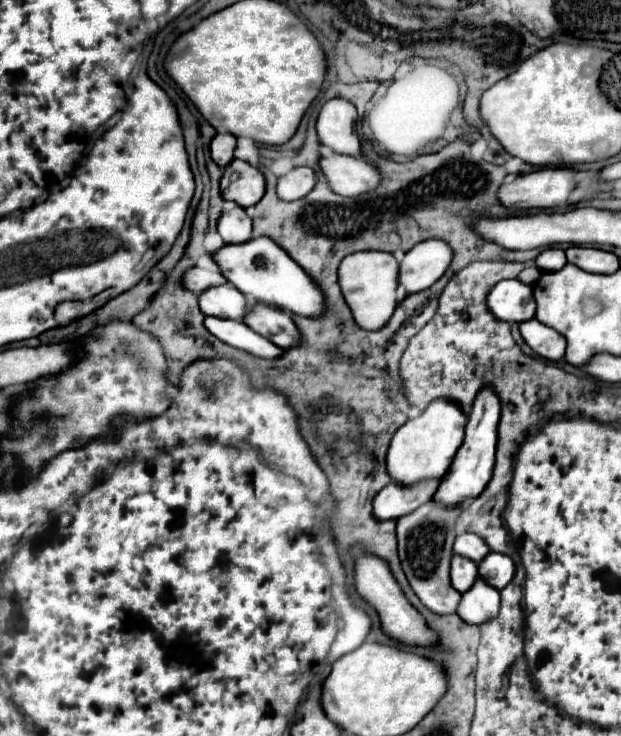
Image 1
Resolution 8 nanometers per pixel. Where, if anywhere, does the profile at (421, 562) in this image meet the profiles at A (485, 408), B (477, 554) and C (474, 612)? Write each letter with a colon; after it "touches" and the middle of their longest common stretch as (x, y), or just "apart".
A: touches (447, 505)
B: touches (453, 544)
C: touches (458, 603)

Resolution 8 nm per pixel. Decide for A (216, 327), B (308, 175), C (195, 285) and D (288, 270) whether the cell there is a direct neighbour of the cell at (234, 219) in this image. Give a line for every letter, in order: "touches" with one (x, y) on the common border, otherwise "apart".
A: apart
B: apart
C: apart
D: touches (238, 243)

